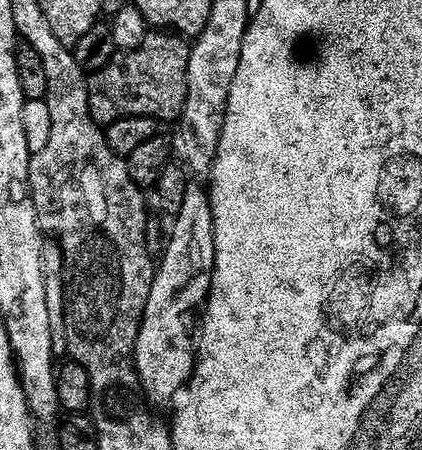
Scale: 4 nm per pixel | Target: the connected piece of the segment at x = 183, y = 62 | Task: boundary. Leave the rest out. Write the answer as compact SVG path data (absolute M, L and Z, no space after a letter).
M148 32L137 48L116 53L109 64L87 78L87 99L93 120L106 128L121 116L178 119L187 95L190 51L188 39L178 33Z

